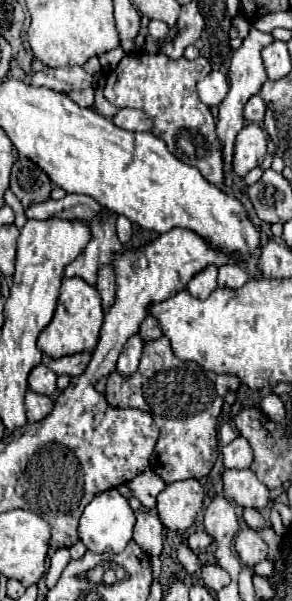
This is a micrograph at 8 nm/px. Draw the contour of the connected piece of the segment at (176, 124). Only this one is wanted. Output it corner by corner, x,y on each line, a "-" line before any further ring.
126,54
114,70
106,70
104,98
116,108
138,108
152,118
152,132
160,136
168,150
184,164
196,166
210,184
224,182
222,142
216,136
216,122
206,104
200,102
196,84
210,72
210,62
204,56
196,60
170,60
164,54

